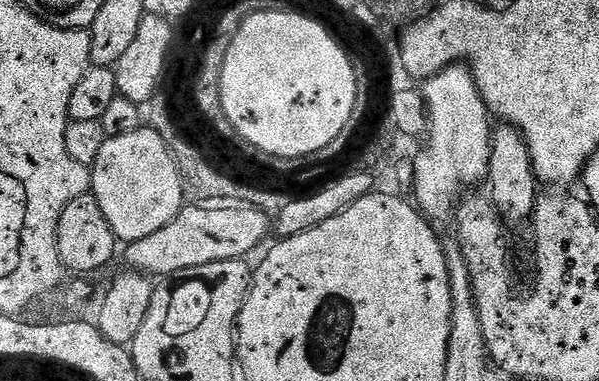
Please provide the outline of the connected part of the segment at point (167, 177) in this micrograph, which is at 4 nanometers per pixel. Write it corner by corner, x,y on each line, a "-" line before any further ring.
148,125
124,137
106,138
91,168
91,193
99,201
107,225
111,225
118,240
125,245
159,233
186,202
169,147

